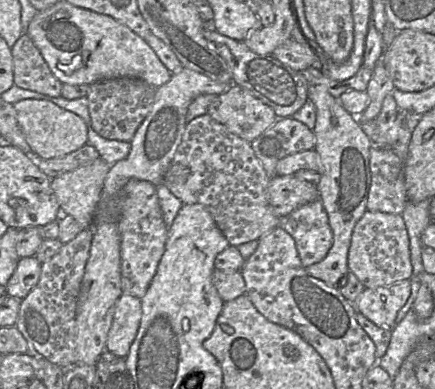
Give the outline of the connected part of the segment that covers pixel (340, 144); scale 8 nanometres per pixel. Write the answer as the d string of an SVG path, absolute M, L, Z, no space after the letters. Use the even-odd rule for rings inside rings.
M309 85L308 100L311 100L316 108L314 149L319 154L323 166L317 187L319 199L327 212L333 232L333 245L322 261L307 267L306 270L312 277L322 280L327 285L338 287L341 278L349 271L348 253L353 229L367 211L367 197L371 185L371 143L360 125L324 85Z

